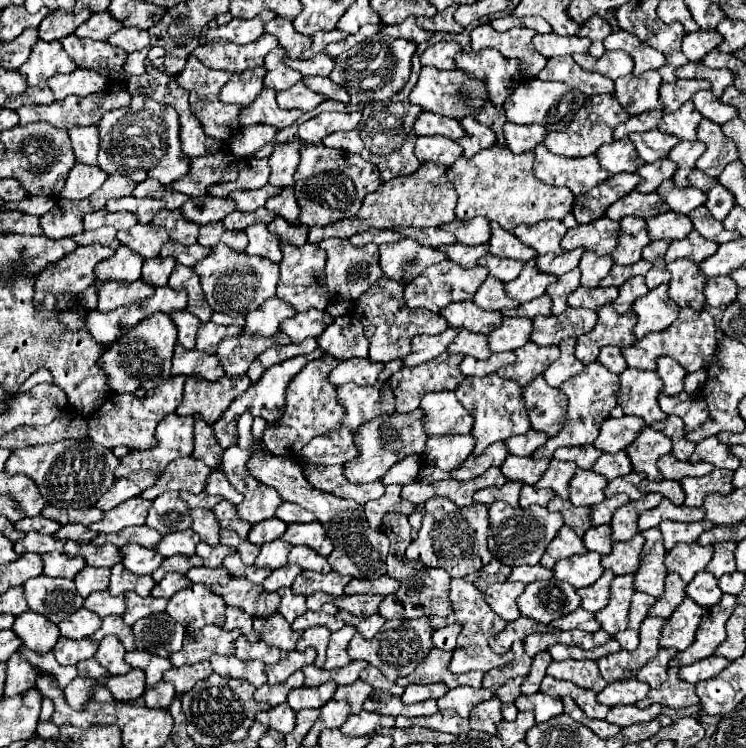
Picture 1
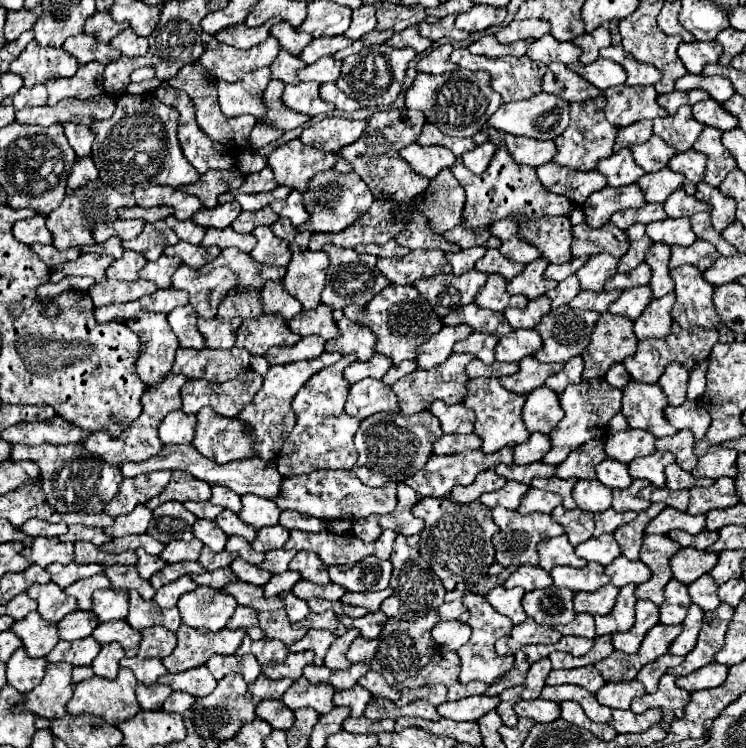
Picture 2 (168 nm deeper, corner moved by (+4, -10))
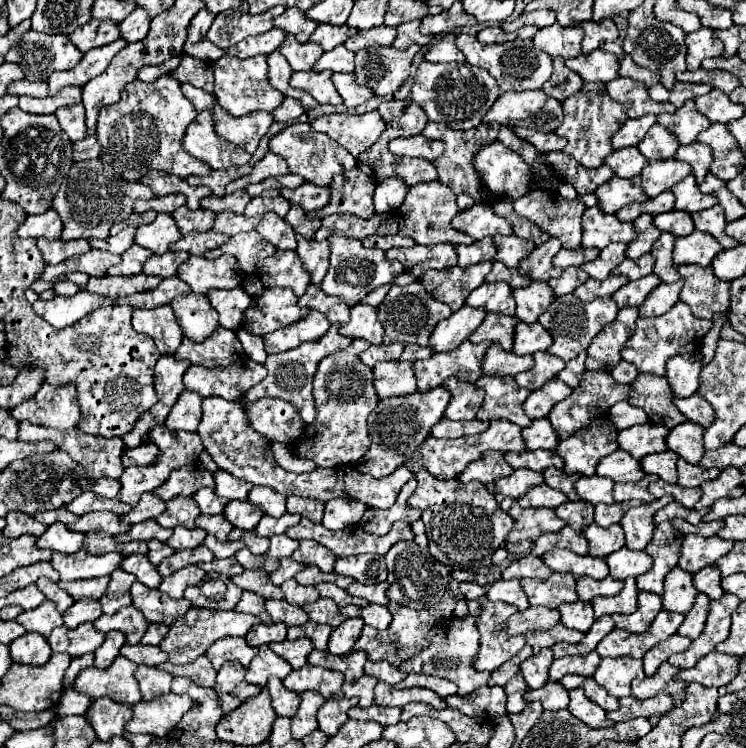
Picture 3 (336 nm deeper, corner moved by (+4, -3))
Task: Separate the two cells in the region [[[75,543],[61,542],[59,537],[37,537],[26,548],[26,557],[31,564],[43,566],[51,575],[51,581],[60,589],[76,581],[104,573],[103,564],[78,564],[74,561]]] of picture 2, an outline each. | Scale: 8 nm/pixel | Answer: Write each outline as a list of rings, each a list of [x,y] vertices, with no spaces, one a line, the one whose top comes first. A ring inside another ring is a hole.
[[[37,537],[33,544],[26,548],[26,557],[31,564],[46,568],[49,564],[70,564],[74,561],[75,543],[61,542],[59,537]]]
[[[76,561],[70,564],[60,565],[57,563],[49,564],[46,571],[51,575],[51,581],[57,584],[60,589],[67,588],[76,581],[89,578],[95,574],[104,573],[105,566],[103,564],[78,564]]]

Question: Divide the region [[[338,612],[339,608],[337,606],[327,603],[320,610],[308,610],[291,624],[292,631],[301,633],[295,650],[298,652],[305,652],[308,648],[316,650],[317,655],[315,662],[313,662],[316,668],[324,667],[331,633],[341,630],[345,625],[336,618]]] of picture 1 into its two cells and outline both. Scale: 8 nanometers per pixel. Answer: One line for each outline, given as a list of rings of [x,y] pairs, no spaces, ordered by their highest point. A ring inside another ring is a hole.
[[[327,603],[317,611],[308,610],[302,616],[296,618],[291,624],[292,631],[303,633],[308,628],[314,628],[314,626],[325,626],[330,630],[330,633],[337,632],[345,625],[342,621],[338,621],[336,614],[339,612],[339,608],[332,603]]]
[[[314,626],[308,628],[301,633],[300,639],[296,643],[295,650],[298,652],[305,652],[308,648],[316,650],[315,662],[316,668],[323,668],[327,656],[328,641],[330,641],[330,630],[325,626]]]

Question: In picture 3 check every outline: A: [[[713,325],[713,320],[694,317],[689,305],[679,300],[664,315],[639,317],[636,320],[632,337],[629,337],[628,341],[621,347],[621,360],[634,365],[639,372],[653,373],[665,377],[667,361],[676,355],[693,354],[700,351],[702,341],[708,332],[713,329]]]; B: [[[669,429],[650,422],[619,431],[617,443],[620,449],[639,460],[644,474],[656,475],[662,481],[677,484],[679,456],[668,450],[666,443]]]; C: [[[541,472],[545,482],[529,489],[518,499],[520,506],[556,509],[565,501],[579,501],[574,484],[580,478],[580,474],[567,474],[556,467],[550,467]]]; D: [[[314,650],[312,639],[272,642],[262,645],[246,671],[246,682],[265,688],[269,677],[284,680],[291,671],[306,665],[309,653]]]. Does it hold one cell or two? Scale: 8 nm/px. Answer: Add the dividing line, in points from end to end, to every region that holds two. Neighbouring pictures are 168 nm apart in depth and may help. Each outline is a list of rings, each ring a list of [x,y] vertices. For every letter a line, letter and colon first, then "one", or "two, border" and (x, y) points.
A: one
B: two, border (667, 450), (647, 454), (639, 460)
C: two, border (544, 482), (557, 488), (569, 500)
D: two, border (269, 645), (281, 656), (293, 669)

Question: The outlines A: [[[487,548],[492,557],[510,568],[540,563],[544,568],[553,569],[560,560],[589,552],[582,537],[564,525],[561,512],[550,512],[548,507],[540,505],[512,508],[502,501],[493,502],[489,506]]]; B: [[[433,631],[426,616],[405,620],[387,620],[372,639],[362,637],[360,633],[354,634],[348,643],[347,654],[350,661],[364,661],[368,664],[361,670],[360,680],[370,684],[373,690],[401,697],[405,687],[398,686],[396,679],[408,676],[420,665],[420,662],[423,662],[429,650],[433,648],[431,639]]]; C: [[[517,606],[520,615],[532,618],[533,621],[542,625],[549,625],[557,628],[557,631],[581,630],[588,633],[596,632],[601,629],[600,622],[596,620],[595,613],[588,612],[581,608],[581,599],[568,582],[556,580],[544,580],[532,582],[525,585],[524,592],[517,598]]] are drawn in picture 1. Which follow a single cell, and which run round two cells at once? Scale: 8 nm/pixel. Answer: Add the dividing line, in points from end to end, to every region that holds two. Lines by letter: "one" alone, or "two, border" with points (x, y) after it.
A: two, border (563, 524), (545, 548), (539, 562)
B: two, border (368, 665), (374, 665), (387, 679), (395, 683)
C: two, border (580, 607), (565, 616), (557, 617), (548, 624)

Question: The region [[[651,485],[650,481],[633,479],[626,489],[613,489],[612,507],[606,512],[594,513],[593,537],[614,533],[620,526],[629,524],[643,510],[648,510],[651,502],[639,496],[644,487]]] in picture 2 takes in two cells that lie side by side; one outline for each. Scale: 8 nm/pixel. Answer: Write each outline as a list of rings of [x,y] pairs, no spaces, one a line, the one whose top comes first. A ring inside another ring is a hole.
[[[633,479],[632,484],[626,489],[613,489],[612,509],[616,511],[638,511],[648,510],[651,502],[639,496],[644,487],[651,485],[650,481]]]
[[[609,508],[606,512],[594,513],[594,533],[593,537],[602,536],[602,534],[614,533],[620,526],[629,524],[638,516],[638,511],[616,511]]]

